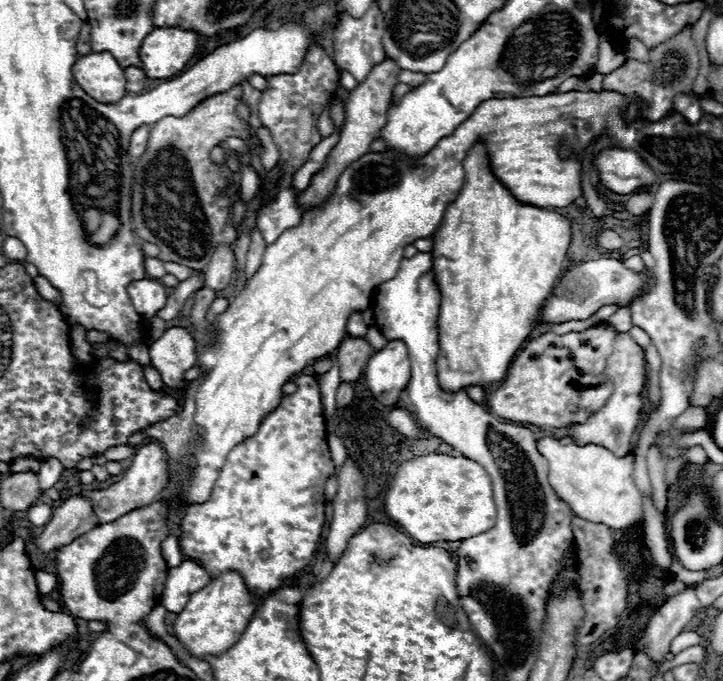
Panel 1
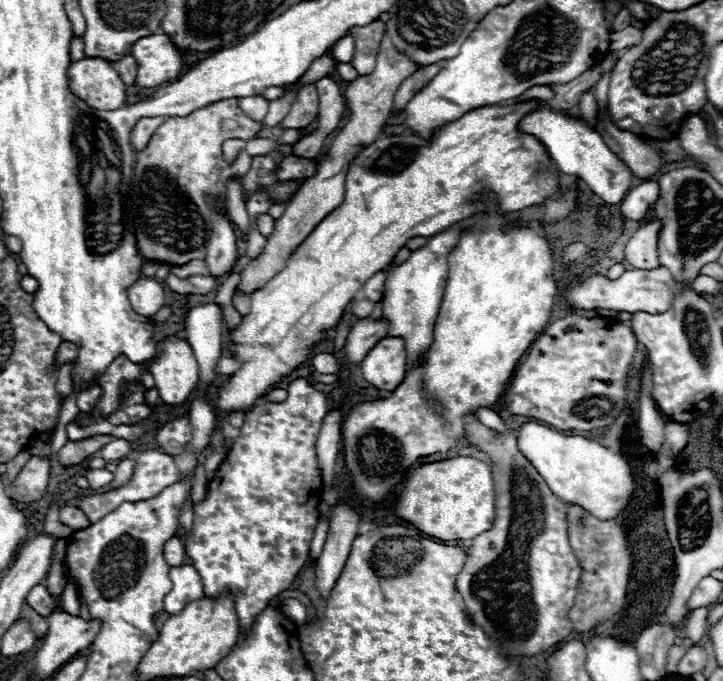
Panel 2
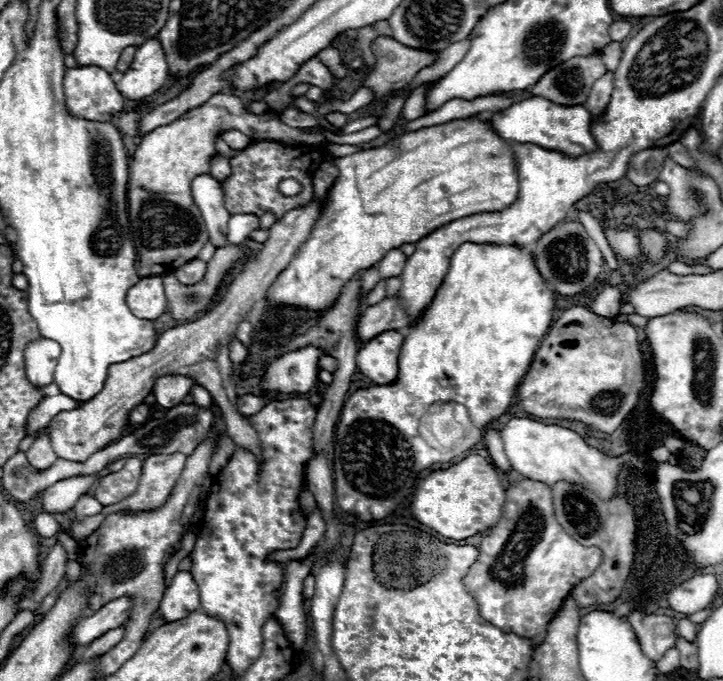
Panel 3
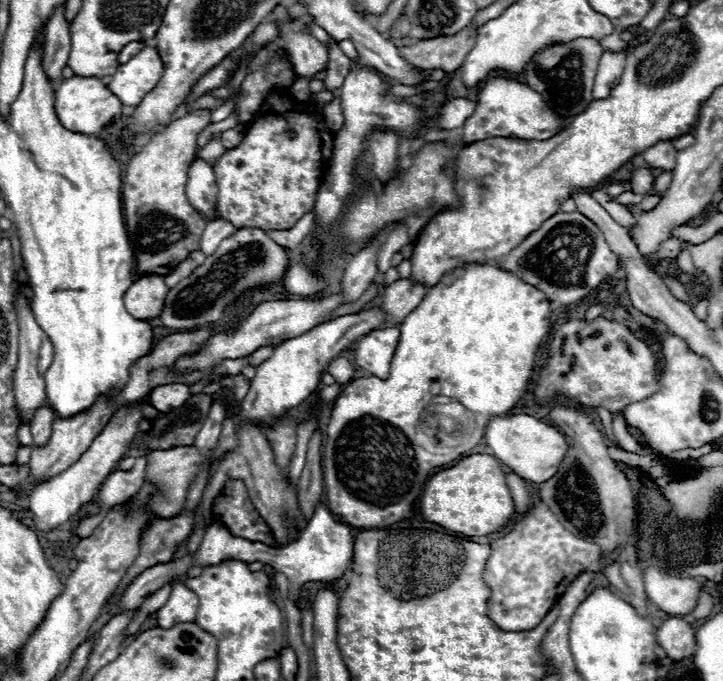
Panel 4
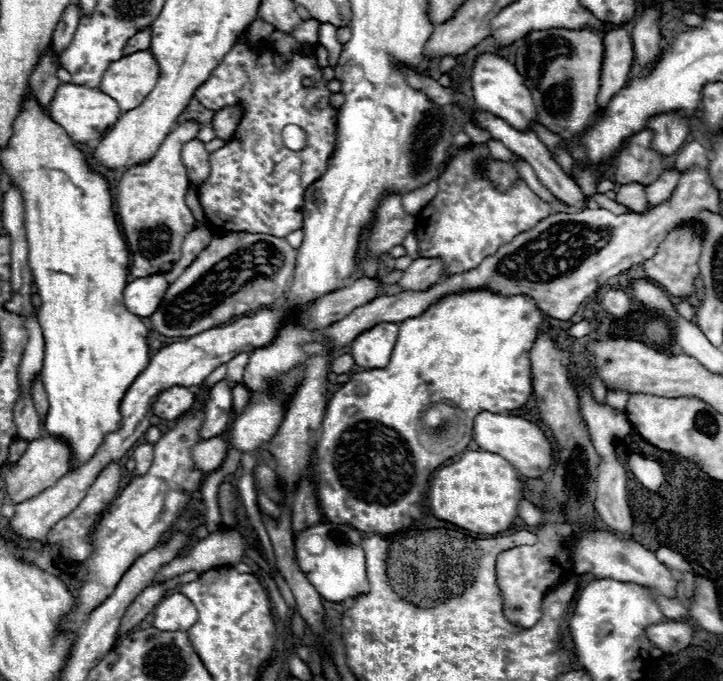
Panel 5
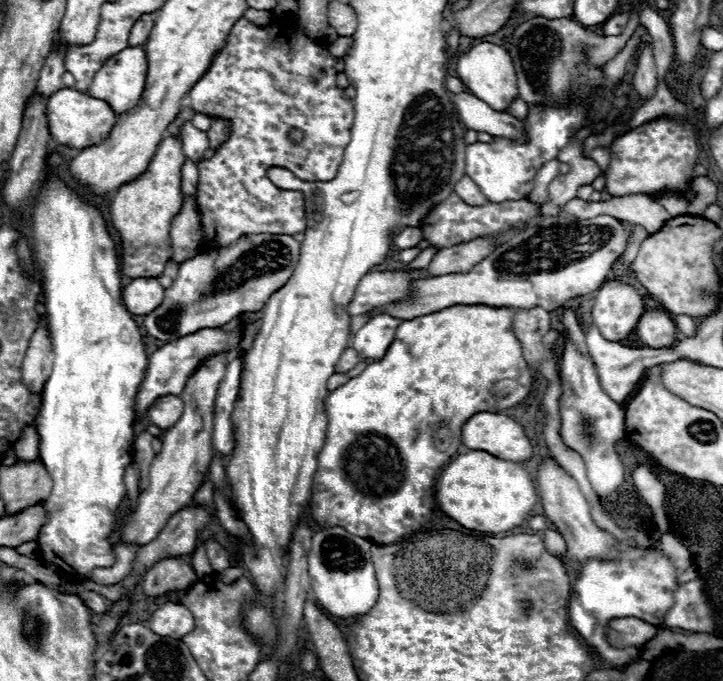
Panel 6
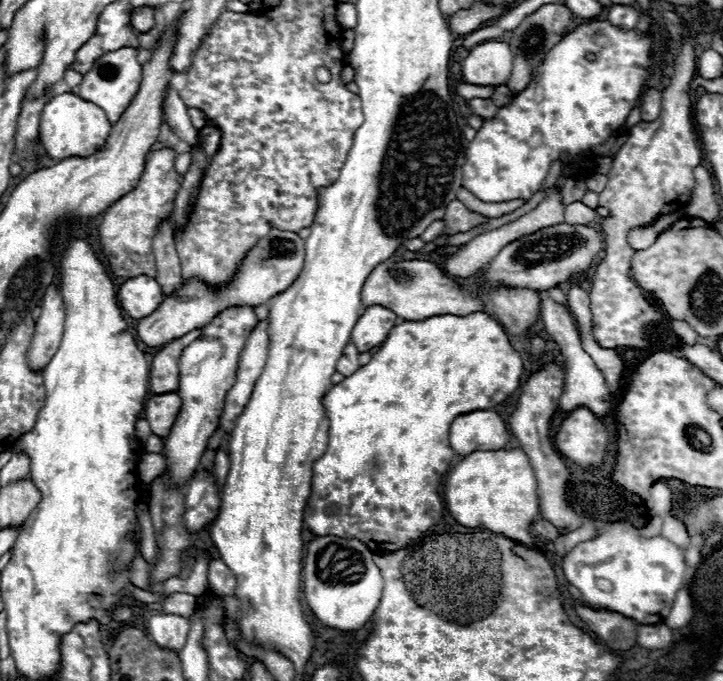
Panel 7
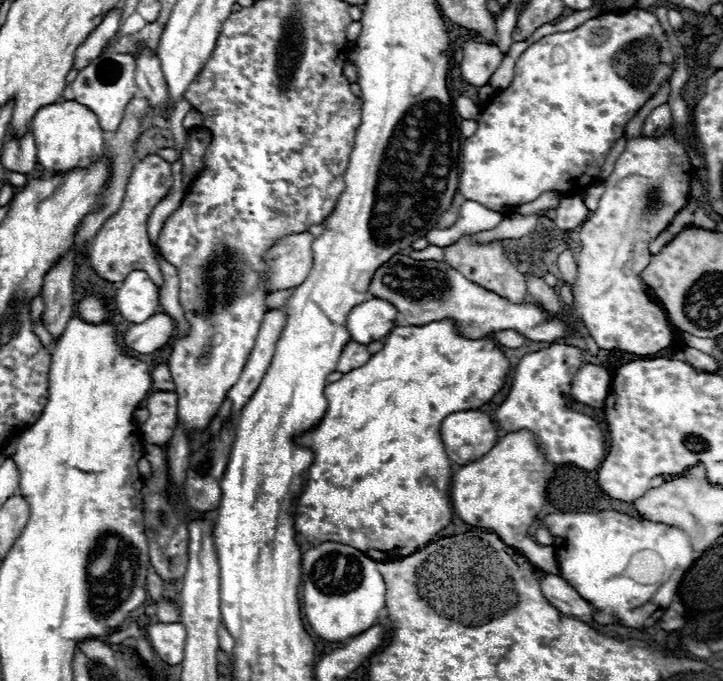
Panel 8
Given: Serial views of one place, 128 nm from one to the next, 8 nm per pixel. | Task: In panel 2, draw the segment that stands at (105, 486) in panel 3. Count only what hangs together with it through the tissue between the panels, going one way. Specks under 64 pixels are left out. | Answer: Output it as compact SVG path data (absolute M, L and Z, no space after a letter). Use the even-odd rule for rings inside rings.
M122 460L114 472L114 482L116 486L118 484L124 484L130 476L132 476L132 470L134 470L134 462L132 460Z

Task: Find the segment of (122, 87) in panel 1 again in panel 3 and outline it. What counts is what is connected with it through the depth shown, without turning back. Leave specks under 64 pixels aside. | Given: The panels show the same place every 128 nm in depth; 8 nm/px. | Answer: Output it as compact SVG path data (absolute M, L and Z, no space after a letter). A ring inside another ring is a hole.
M76 66L68 68L64 74L64 94L66 106L74 116L84 116L88 120L110 120L104 116L116 116L124 108L124 96L118 92L116 82L100 66Z

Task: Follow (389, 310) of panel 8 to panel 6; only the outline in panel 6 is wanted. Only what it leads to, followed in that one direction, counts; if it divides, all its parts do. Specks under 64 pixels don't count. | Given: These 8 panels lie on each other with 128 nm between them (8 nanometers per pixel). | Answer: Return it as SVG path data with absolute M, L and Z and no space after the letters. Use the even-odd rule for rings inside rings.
M376 314L358 332L354 332L352 348L364 358L380 360L394 340L398 324L398 318L392 318L388 314Z

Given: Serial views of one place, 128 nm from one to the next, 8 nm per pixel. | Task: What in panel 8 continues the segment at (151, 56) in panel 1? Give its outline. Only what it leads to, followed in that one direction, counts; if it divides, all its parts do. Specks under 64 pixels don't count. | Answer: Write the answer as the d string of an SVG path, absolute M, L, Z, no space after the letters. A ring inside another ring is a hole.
M102 52L84 70L80 70L76 80L70 84L74 90L74 100L88 106L98 116L98 122L104 132L114 132L120 126L124 108L138 94L134 72L136 72L136 58L132 54Z

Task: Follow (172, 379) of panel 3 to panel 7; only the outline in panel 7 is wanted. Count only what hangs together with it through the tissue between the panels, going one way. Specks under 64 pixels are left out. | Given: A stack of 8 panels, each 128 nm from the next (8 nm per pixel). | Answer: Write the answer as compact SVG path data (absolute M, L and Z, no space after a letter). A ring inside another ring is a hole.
M176 392L170 394L154 394L148 398L144 406L146 420L156 436L168 436L172 424L178 418L178 412L182 408L182 400Z

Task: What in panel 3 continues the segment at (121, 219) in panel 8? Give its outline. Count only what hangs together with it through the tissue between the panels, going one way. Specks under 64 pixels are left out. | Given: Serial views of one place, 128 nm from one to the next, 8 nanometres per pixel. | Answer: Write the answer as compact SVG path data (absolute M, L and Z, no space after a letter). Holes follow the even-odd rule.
M214 94L206 104L188 110L166 126L152 130L142 138L138 150L134 152L128 180L128 216L132 242L140 256L140 276L174 272L178 266L196 258L208 242L208 230L198 206L192 200L190 184L196 176L210 174L210 160L216 156L216 136L228 130L240 130L242 134L258 140L292 138L302 144L324 144L320 134L302 134L298 128L290 128L274 116L246 112L244 102L234 94Z

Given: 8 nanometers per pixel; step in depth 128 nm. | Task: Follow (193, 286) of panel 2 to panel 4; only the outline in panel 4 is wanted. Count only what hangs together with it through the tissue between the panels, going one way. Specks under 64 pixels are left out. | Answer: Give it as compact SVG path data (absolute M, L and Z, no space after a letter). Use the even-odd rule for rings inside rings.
M198 250L198 252L192 252L192 256L188 256L188 260L182 260L168 276L164 276L164 282L166 282L170 288L174 288L180 280L188 278L204 260L206 260L206 256L204 256L200 250Z

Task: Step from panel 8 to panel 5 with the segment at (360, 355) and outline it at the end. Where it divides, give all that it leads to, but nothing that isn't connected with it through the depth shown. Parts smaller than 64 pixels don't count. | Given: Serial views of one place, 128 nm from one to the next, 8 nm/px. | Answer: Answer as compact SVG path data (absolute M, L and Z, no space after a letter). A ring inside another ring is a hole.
M342 354L342 356L334 358L330 364L330 372L334 372L334 374L346 374L346 372L352 372L354 368L356 368L354 358L350 354Z

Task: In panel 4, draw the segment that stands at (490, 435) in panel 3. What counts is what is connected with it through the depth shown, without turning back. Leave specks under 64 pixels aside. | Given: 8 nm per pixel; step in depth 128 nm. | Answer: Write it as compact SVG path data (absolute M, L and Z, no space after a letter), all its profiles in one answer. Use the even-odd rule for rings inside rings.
M510 470L510 472L506 472L506 484L508 484L510 492L512 492L512 498L514 498L514 504L516 504L516 512L520 512L520 514L528 512L528 508L532 504L532 496L530 496L530 490L526 488L524 480L516 472Z

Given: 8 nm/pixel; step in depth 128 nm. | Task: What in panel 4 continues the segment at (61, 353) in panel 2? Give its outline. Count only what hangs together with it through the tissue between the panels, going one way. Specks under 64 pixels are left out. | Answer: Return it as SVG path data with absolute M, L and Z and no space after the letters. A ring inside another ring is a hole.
M18 294L16 300L16 312L18 312L18 324L20 324L20 352L18 352L18 366L14 372L14 392L16 392L16 404L20 408L20 416L24 422L32 422L34 418L34 410L46 402L46 382L44 382L44 374L48 370L48 366L52 364L52 342L48 340L48 336L40 330L40 326L36 324L36 318L32 316L30 310L30 302L26 296Z

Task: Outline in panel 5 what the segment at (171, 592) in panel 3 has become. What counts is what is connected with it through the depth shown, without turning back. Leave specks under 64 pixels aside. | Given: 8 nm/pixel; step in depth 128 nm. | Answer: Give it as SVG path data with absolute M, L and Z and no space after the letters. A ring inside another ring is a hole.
M180 592L166 596L154 608L154 622L152 626L158 630L182 630L186 632L196 624L196 606Z

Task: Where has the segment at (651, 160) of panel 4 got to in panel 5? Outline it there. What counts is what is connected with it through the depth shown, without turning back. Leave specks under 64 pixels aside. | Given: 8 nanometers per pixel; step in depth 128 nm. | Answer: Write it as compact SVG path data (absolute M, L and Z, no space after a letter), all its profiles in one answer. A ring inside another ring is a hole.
M660 114L648 120L648 128L654 130L654 148L658 154L674 156L688 138L688 122L682 114Z

